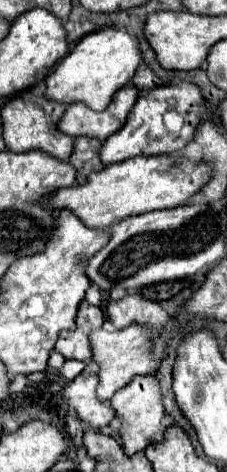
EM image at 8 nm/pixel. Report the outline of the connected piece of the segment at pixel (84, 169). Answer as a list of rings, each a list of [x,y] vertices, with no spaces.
[[[76,138],[70,164],[78,170],[78,182],[84,182],[92,172],[100,172],[106,168],[106,164],[100,160],[100,148],[102,142],[96,138]]]

